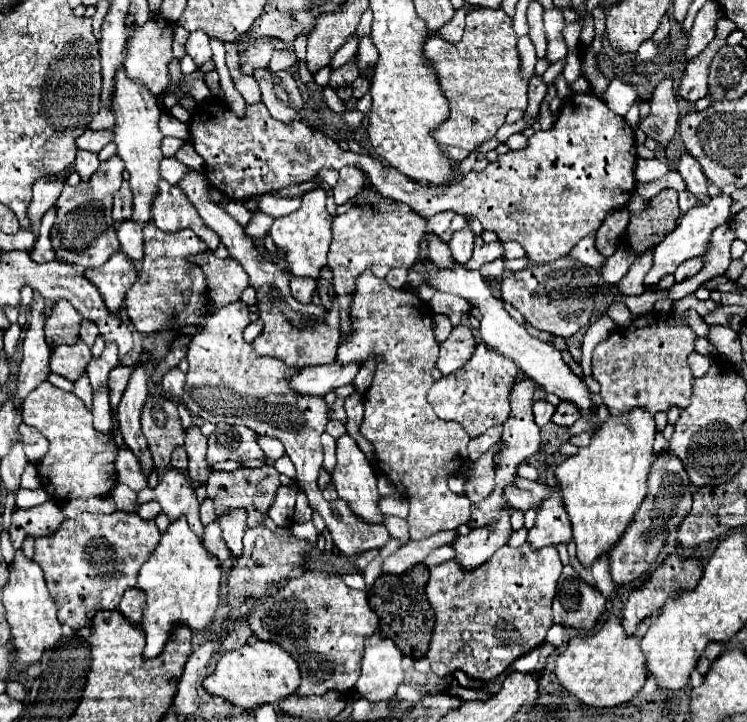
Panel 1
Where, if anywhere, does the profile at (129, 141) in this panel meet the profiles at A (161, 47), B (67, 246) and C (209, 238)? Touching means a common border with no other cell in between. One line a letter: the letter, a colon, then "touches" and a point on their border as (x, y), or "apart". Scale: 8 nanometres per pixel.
A: touches (138, 83)
B: touches (121, 159)
C: touches (153, 200)

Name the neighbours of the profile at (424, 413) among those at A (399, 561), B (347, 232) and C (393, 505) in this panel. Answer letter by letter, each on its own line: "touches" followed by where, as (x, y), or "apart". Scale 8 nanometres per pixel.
A: touches (432, 535)
B: touches (352, 299)
C: touches (408, 503)

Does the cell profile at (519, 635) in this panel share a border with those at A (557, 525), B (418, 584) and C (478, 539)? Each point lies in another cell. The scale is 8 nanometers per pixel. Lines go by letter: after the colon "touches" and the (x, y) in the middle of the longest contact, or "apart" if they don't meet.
A: touches (540, 549)
B: touches (431, 609)
C: touches (481, 564)

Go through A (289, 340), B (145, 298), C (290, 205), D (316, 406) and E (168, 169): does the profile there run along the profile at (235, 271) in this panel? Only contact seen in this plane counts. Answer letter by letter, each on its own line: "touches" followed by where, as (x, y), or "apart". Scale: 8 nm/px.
A: touches (242, 268)
B: touches (206, 289)
C: apart
D: touches (224, 306)
E: apart

